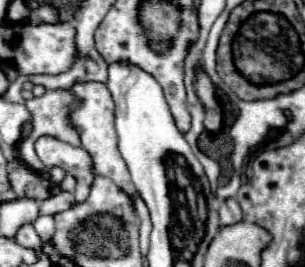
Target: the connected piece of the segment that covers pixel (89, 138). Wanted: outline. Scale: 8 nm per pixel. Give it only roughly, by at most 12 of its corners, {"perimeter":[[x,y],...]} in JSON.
{"perimeter":[[75,84],[69,114],[95,174],[135,198],[105,84]]}

